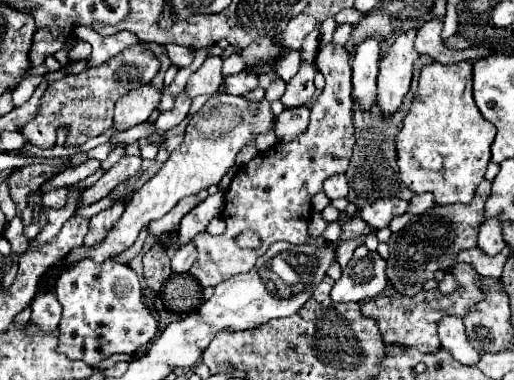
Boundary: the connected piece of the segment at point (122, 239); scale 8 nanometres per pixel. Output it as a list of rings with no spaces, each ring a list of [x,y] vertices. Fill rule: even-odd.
[[[213,95],[209,97],[209,101],[191,117],[187,129],[185,129],[185,139],[183,145],[179,145],[169,159],[163,163],[163,167],[145,183],[141,185],[131,199],[125,205],[125,213],[119,217],[119,221],[115,221],[113,229],[107,233],[105,241],[101,241],[101,245],[95,245],[95,249],[85,249],[85,245],[71,249],[67,253],[67,257],[63,259],[63,263],[75,265],[81,259],[93,259],[93,261],[107,261],[107,259],[115,259],[117,255],[121,255],[125,249],[129,249],[139,231],[143,227],[147,227],[151,221],[161,219],[167,211],[171,211],[177,201],[185,195],[191,193],[199,193],[201,189],[207,189],[211,185],[217,185],[221,181],[221,177],[235,165],[235,155],[241,151],[241,147],[245,147],[253,135],[265,133],[269,127],[275,125],[273,121],[273,111],[269,107],[267,101],[259,101],[257,115],[251,115],[247,109],[247,99],[233,97],[233,95]]]

